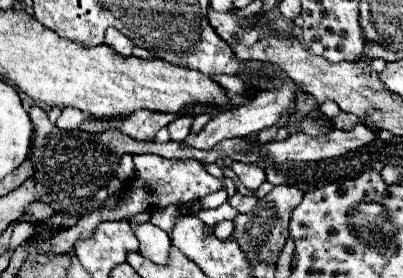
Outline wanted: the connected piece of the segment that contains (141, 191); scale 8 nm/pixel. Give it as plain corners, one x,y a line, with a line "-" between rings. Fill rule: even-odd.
138,154
134,156
134,164
136,164
136,178
130,182
132,186
128,188
128,192
124,196
120,196
120,204
118,208
102,208
102,210
96,210
92,214
86,214
78,220
76,226
72,228
66,228
62,232
58,232
56,236
50,238
50,248
52,248
52,254
62,254
62,252
68,252
74,248
74,242
78,238
84,238
84,236
90,236
92,228
96,228
96,224
100,222
106,222
106,220
122,220
122,218
132,218
134,214
138,212
144,212
144,210
154,210
154,208
166,208
168,204
188,204
192,200
200,200
216,190
222,188
222,182
214,176
210,176
204,166
194,160
194,158
186,158
186,160
172,160
172,158
162,158
162,156
156,156
156,154

